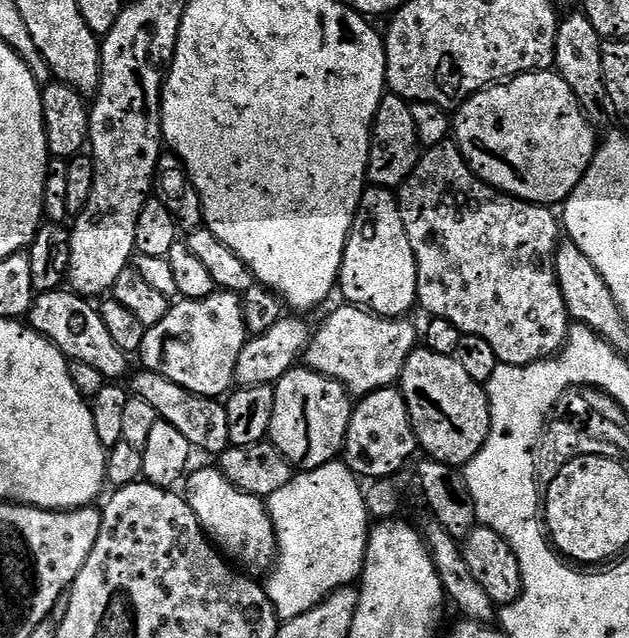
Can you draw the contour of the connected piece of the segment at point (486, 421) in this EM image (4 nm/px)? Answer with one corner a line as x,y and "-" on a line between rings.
416,346
405,362
397,387
409,406
409,418
415,431
418,447
422,451
424,448
427,451
424,453
430,459
459,470
485,446
491,429
491,407
487,401
486,387
473,382
473,378
469,378
469,373
462,368
461,362
457,362
454,356
437,354
426,346

